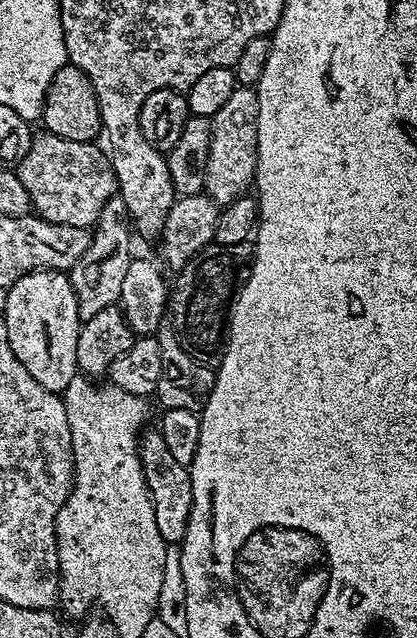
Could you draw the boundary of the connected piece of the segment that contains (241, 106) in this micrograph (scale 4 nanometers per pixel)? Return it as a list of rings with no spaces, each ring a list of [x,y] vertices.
[[[236,87],[211,119],[211,142],[203,184],[206,196],[222,207],[244,196],[254,186],[257,171],[257,95],[251,87]]]

